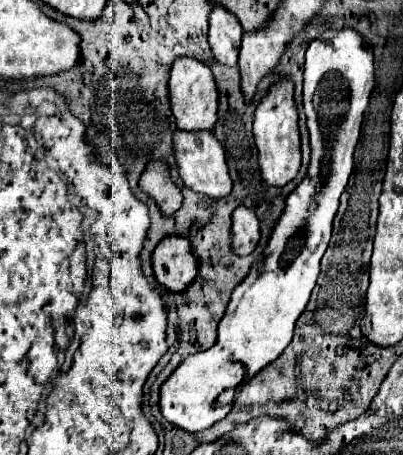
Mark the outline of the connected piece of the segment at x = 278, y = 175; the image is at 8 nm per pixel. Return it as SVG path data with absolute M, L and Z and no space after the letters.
M283 80L275 84L269 94L255 108L253 120L253 136L255 146L259 150L259 168L261 180L267 186L285 186L291 182L301 166L301 150L299 150L299 126L297 126L297 108L293 102L293 84Z

